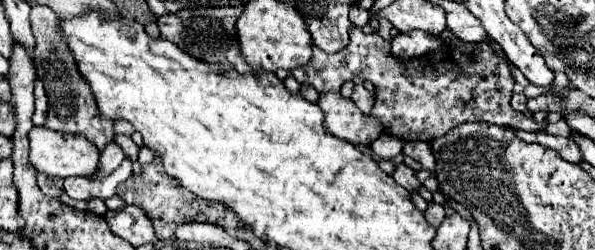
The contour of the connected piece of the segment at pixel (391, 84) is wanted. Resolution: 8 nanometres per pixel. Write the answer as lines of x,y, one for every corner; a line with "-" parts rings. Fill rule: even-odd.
351,27
351,41
343,53
323,53
315,47
315,53
303,69
291,73
299,83
313,85
319,93
339,93
341,85
351,77
363,77
375,85
373,117
379,119
387,133
403,141
431,141
451,131
455,125
467,121
487,121
499,127
513,127
521,131
545,131
547,121
537,123
511,107
511,91
515,77
509,61
497,55
489,41
477,43
473,53
465,49
443,45
421,57
399,61
391,55
391,43
379,33
365,35
359,27

